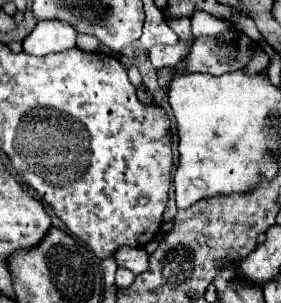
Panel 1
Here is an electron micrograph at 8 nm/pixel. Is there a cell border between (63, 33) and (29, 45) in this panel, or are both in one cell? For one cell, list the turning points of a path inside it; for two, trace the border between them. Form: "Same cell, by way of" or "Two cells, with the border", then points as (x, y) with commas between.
Same cell, by way of (47, 39)

